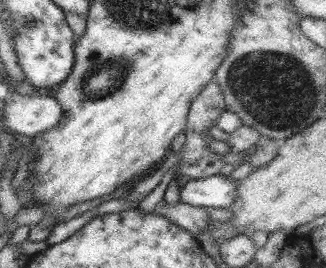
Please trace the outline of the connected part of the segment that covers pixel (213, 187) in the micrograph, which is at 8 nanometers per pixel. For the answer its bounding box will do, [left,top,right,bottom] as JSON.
[179,175,235,209]

